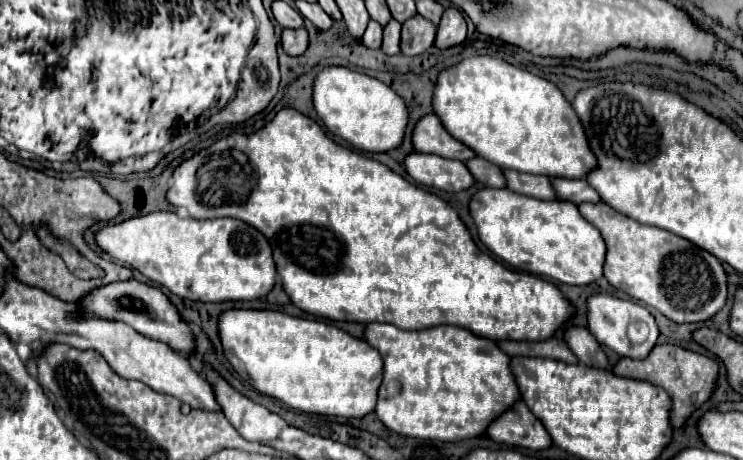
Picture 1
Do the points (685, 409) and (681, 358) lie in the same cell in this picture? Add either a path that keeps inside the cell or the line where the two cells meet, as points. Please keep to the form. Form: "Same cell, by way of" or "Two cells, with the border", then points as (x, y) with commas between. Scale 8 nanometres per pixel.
Same cell, by way of (689, 390)

